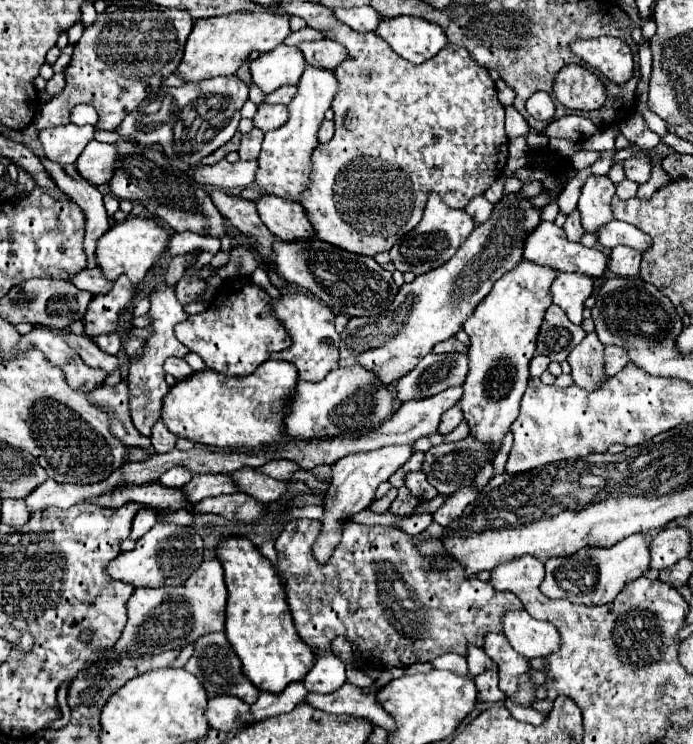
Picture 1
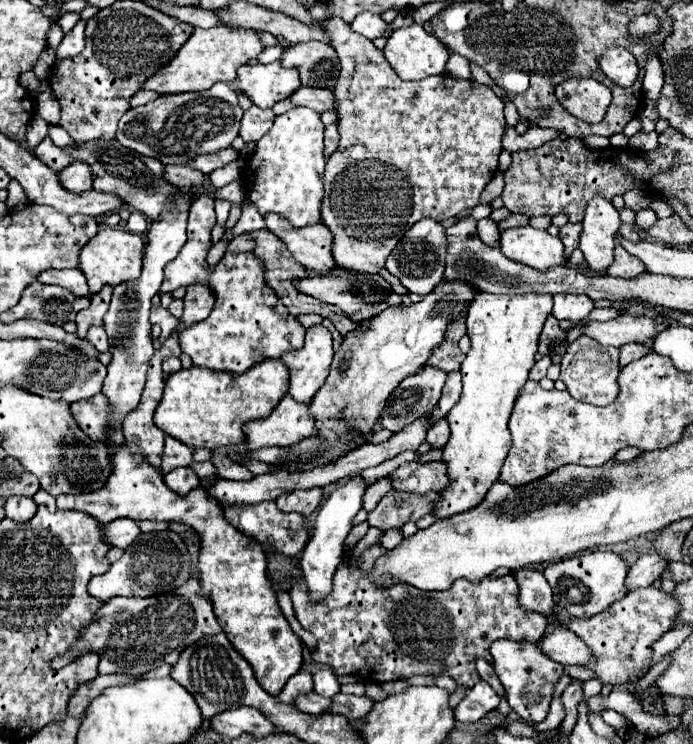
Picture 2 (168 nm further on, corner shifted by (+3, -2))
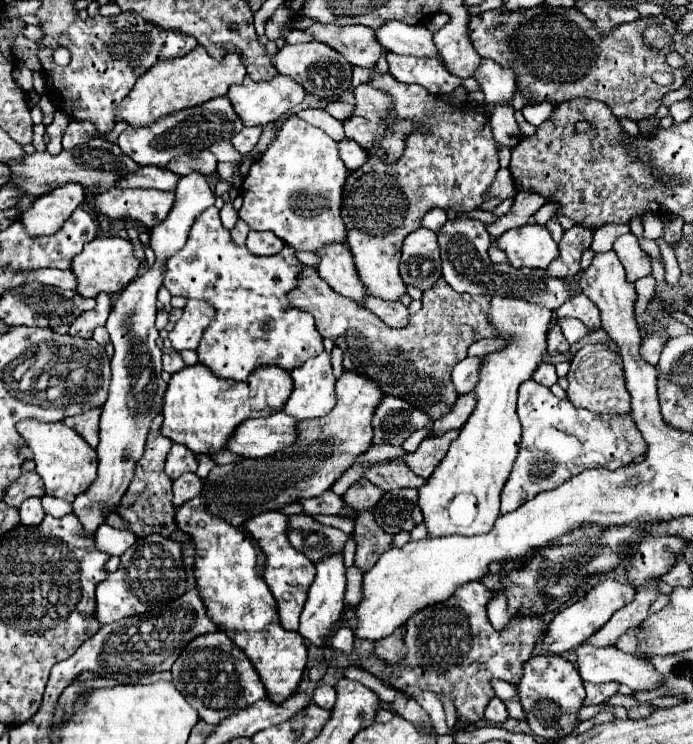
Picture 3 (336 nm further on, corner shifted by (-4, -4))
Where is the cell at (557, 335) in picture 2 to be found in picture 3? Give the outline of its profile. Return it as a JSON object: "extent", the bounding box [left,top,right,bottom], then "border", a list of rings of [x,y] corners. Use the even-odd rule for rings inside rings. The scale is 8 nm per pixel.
{"extent":[548,324,570,356],"border":[[[554,324],[554,326],[550,328],[550,332],[548,332],[548,354],[550,354],[550,356],[562,354],[562,352],[566,352],[568,348],[570,348],[570,344],[566,342],[560,326]]]}

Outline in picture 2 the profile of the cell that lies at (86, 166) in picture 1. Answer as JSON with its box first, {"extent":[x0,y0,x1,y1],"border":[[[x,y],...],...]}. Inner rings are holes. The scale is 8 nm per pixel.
{"extent":[59,162,91,192],"border":[[[75,162],[59,172],[59,180],[63,180],[63,188],[69,192],[83,192],[91,188],[91,172],[85,162]]]}

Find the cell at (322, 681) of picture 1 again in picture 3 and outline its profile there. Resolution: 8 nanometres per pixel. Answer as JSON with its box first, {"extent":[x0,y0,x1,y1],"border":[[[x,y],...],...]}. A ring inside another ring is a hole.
{"extent":[314,684,336,708],"border":[[[320,684],[320,686],[314,690],[314,704],[322,706],[322,708],[332,708],[334,702],[336,702],[336,690],[334,690],[334,686]]]}

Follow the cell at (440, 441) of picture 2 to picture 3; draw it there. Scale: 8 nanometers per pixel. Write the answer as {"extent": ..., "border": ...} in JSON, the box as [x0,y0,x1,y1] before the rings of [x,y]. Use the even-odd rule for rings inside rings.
{"extent":[404,430,458,478],"border":[[[452,430],[450,434],[444,434],[442,438],[422,440],[422,444],[418,446],[416,452],[404,456],[406,466],[410,466],[422,478],[430,478],[430,474],[442,462],[442,458],[446,456],[446,452],[448,452],[448,448],[456,436],[458,436],[458,430]]]}

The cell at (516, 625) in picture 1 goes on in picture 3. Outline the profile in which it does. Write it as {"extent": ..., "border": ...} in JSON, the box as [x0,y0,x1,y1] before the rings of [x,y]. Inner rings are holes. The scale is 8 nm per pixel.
{"extent":[574,642,662,692],"border":[[[584,642],[578,648],[574,648],[574,654],[576,654],[576,666],[580,670],[580,676],[586,682],[594,682],[594,684],[600,684],[600,682],[618,682],[618,684],[630,686],[636,692],[650,690],[650,688],[658,686],[658,682],[662,682],[658,678],[658,672],[654,670],[654,666],[648,660],[634,658],[632,654],[620,652],[620,650],[612,648],[612,646],[598,648],[598,646],[592,646],[592,644]]]}

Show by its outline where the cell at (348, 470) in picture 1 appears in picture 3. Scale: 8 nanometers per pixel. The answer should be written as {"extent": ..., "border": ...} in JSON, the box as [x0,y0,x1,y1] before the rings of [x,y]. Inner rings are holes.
{"extent":[298,552,346,646],"border":[[[342,552],[326,556],[322,562],[316,562],[316,580],[310,586],[308,600],[300,614],[300,628],[298,632],[316,646],[322,646],[322,638],[326,638],[326,630],[334,626],[334,622],[342,616],[344,610],[344,592],[346,592],[346,566]]]}

